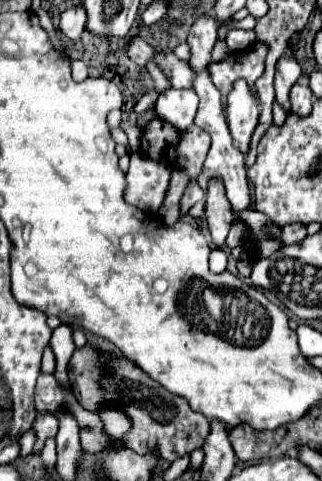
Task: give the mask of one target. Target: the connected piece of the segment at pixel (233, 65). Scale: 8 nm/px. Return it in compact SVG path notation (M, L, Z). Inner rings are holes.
M254 44L244 52L232 52L222 62L210 64L212 82L216 84L216 88L224 98L230 92L232 82L238 78L248 80L250 88L254 88L254 82L264 72L264 58L266 58L266 46L262 44Z

